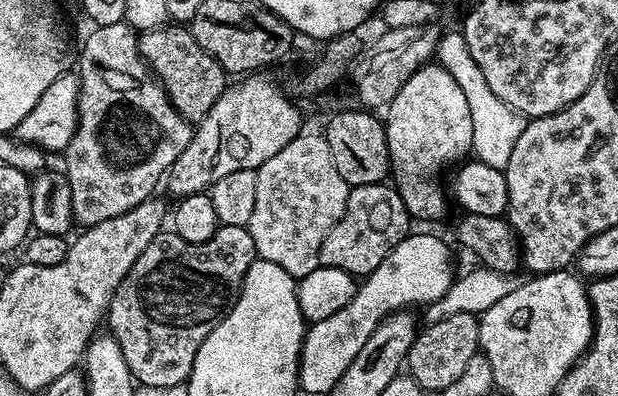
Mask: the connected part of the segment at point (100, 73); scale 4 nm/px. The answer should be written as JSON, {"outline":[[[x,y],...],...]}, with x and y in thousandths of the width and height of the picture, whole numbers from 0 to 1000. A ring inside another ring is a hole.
{"outline":[[[202,53],[188,63],[152,68],[133,109],[133,141],[123,149],[126,194],[126,313],[117,356],[104,384],[104,439],[117,477],[121,556],[134,576],[194,548],[244,500],[264,460],[275,419],[304,376],[316,323],[278,265],[269,227],[249,197],[223,121],[225,81]]]}

